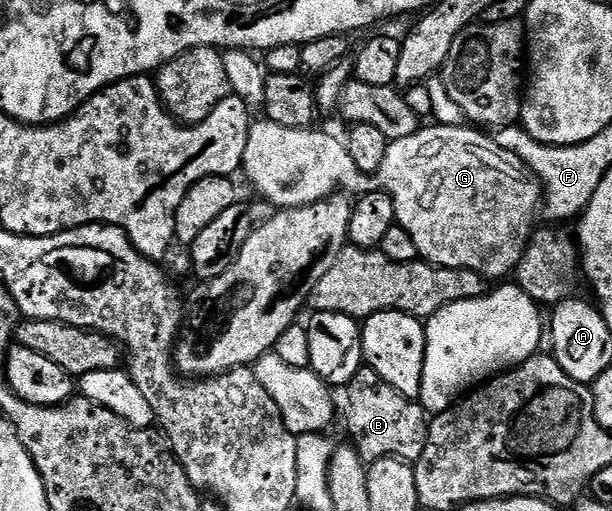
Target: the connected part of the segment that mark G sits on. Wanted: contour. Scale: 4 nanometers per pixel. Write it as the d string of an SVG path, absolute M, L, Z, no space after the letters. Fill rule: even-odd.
M256 120L246 140L242 174L276 208L314 204L340 191L359 196L369 190L381 189L394 200L396 221L406 228L406 232L410 232L414 244L418 244L418 252L423 261L442 268L466 268L489 280L507 279L504 277L507 274L509 277L515 271L538 226L536 214L538 218L542 210L540 179L518 156L501 150L495 137L488 135L487 138L483 129L468 124L428 125L402 140L389 142L386 160L382 160L382 168L378 168L373 176L360 171L347 145L341 139L339 142L332 134L323 134L317 128L286 128L282 124Z

